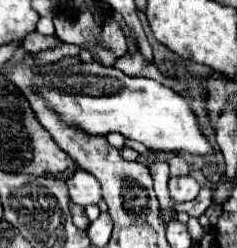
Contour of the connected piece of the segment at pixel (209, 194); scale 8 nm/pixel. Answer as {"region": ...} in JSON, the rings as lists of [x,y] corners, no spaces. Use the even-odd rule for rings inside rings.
{"region":[[[202,189],[200,195],[194,199],[194,201],[184,201],[184,203],[176,203],[174,209],[176,213],[188,213],[190,217],[200,217],[212,203],[212,197],[214,197],[214,191],[212,189]]]}

